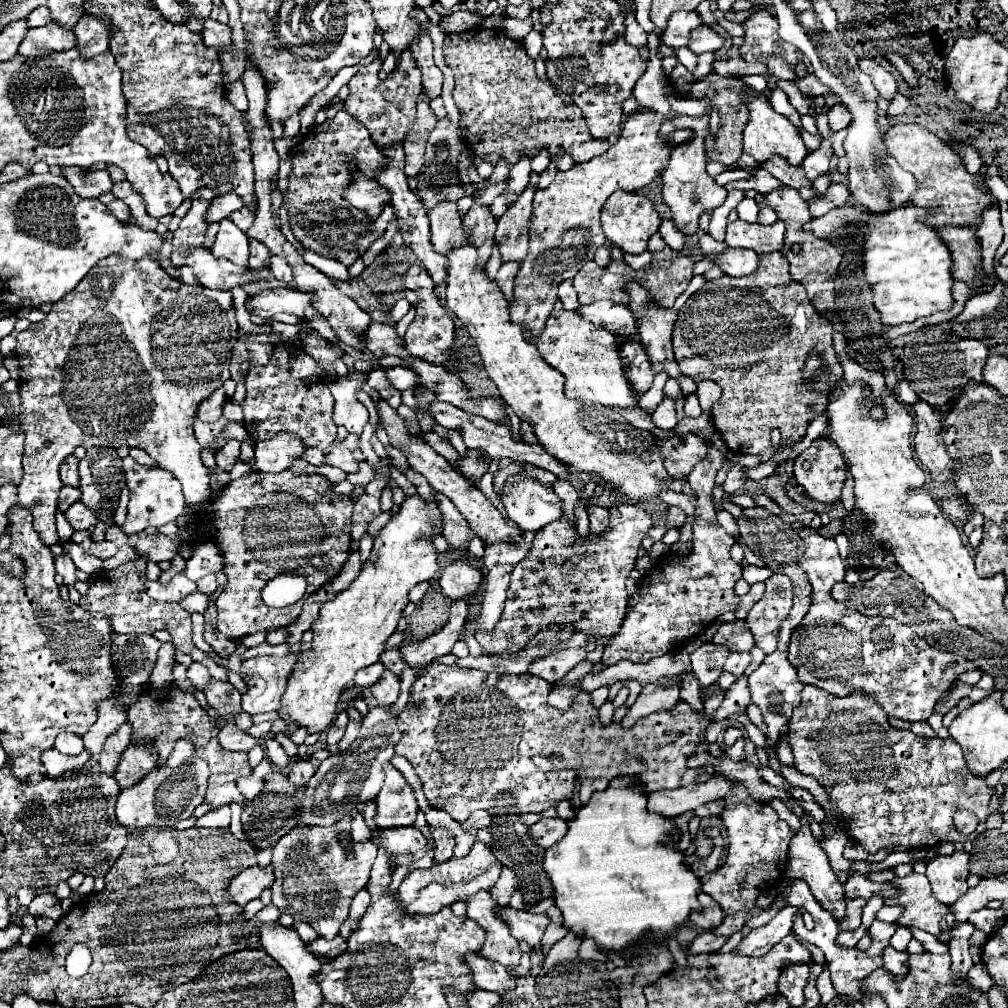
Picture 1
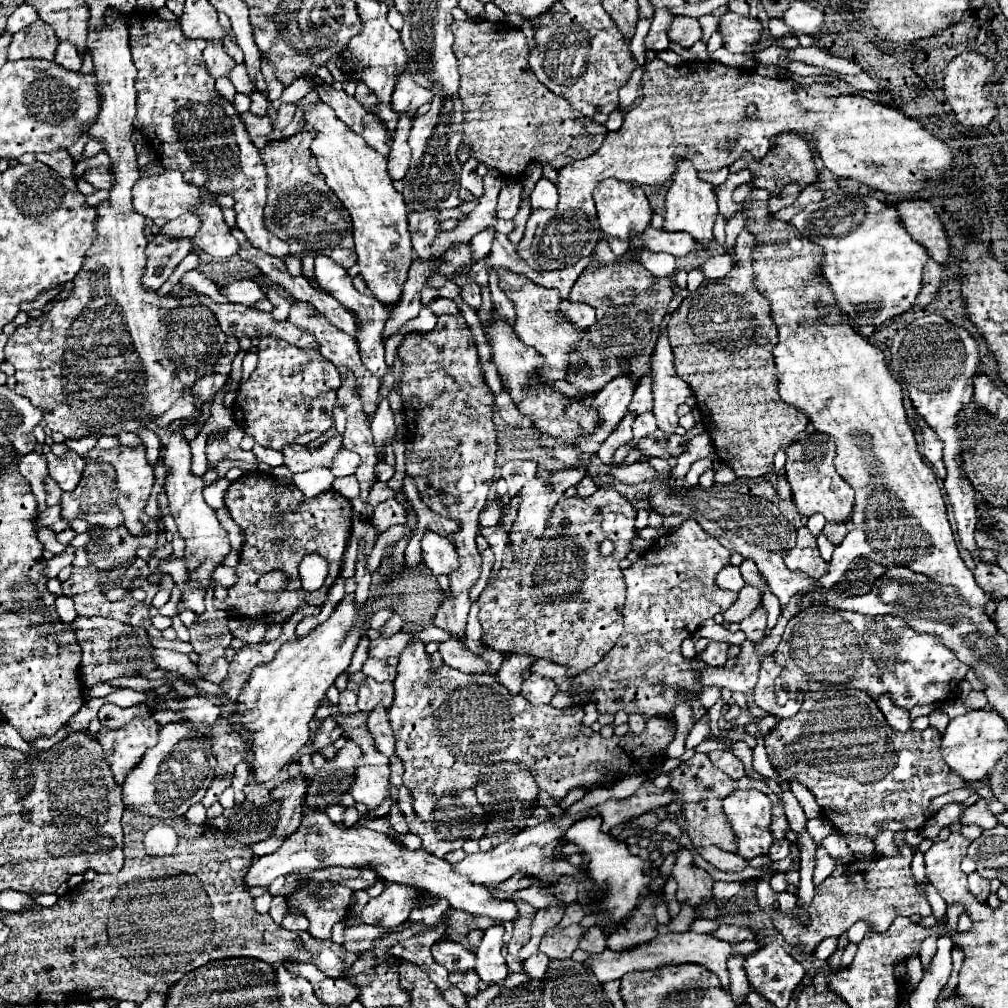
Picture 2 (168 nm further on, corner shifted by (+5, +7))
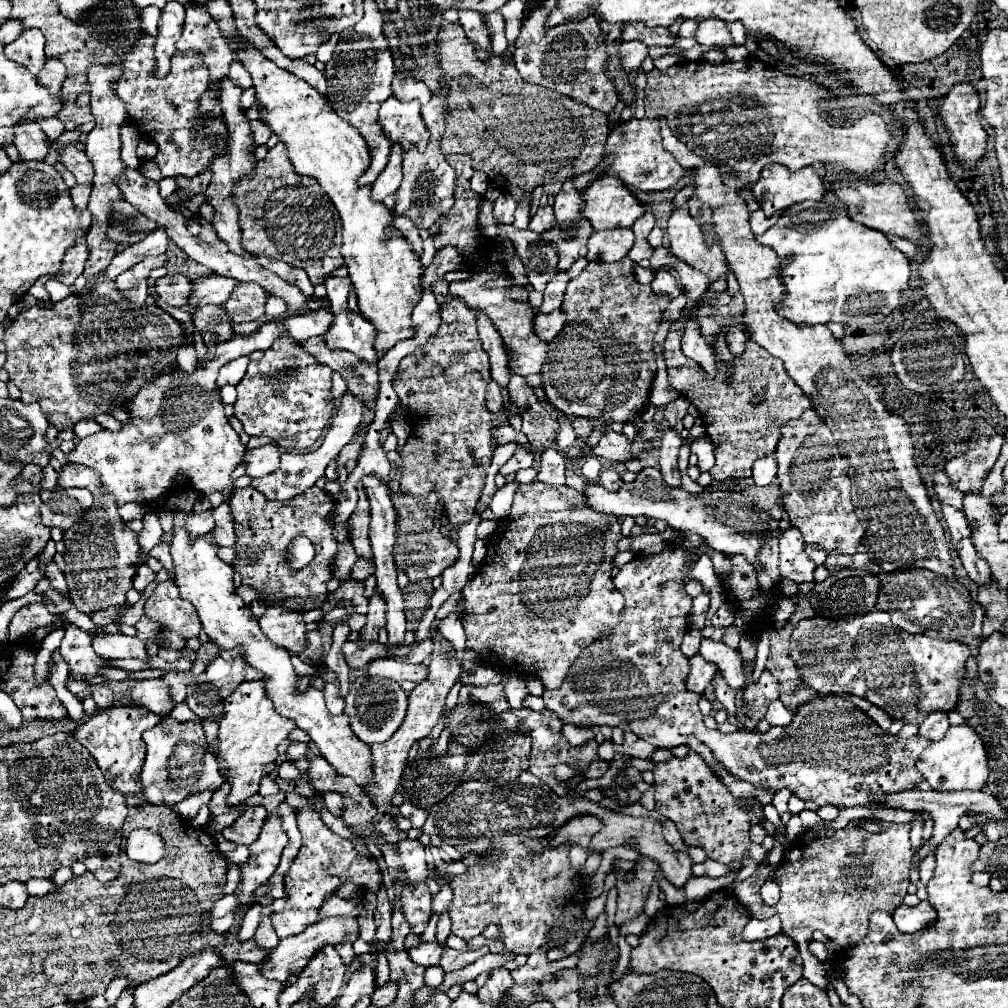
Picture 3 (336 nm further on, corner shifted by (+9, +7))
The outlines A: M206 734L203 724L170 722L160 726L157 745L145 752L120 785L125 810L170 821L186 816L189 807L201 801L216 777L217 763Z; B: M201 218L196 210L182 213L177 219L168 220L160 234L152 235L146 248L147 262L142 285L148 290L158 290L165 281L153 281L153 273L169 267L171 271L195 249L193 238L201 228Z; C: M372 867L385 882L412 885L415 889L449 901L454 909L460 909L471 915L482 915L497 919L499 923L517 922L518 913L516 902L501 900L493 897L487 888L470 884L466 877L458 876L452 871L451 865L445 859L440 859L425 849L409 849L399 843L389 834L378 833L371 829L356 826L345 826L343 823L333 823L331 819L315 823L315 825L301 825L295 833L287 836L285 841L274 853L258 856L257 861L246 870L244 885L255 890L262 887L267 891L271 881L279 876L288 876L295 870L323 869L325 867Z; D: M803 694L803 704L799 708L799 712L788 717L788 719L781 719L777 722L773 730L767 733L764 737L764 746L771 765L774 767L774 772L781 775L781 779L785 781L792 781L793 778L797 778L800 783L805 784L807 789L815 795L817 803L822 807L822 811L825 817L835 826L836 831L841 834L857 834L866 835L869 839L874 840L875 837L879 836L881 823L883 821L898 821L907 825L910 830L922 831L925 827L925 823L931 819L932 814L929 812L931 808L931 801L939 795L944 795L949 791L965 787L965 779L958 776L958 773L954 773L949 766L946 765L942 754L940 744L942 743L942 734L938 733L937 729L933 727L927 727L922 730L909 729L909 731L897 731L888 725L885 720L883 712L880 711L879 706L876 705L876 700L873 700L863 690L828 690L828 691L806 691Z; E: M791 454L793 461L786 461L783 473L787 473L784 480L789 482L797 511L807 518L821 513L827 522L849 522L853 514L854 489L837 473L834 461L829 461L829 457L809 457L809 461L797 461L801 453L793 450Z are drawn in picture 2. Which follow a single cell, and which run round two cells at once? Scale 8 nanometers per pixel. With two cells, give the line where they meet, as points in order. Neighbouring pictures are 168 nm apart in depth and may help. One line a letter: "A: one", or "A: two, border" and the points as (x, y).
A: one
B: two, border (160, 234), (163, 233), (176, 237), (189, 236), (191, 238)
C: one
D: one
E: one

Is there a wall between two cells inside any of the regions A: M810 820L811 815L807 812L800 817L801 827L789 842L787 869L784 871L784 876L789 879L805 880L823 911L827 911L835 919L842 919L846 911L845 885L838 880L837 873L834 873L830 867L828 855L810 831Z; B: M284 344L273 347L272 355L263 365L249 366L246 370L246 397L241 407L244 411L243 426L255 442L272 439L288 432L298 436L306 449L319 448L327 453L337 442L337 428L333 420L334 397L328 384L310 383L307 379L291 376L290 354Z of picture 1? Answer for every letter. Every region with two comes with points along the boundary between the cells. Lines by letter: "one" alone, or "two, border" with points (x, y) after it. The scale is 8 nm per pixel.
A: one
B: one

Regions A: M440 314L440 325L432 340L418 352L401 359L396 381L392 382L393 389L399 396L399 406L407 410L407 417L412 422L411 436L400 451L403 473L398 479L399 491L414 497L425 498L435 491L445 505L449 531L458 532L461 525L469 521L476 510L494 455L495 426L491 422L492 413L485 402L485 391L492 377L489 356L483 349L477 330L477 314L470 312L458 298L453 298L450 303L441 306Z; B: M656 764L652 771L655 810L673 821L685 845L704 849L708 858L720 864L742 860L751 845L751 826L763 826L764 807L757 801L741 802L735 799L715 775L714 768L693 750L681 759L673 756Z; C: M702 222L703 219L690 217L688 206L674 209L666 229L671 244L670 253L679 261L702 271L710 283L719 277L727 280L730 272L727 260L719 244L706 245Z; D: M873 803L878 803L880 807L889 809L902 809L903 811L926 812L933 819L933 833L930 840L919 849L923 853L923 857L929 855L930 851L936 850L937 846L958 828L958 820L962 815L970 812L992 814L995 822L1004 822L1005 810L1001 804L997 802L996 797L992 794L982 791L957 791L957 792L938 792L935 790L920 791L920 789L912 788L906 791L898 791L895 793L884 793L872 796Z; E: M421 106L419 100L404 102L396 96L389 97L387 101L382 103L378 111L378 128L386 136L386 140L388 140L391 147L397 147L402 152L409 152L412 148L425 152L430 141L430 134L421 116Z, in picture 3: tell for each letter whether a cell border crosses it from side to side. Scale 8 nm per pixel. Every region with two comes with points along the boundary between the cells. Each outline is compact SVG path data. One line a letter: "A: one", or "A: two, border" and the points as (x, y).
A: one
B: one
C: one
D: one
E: one

